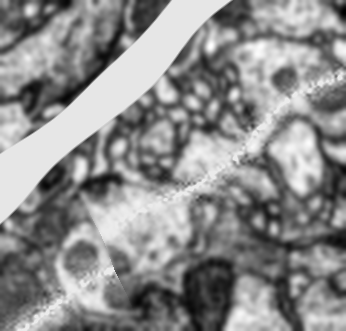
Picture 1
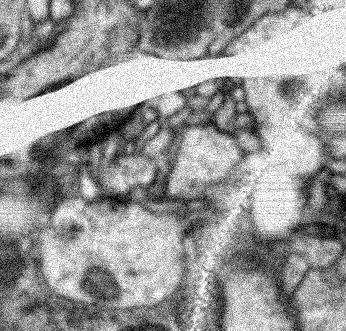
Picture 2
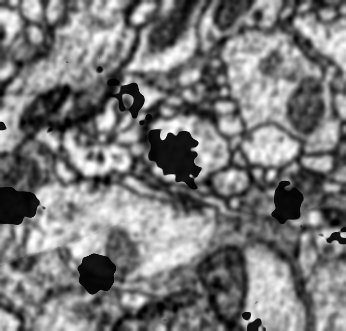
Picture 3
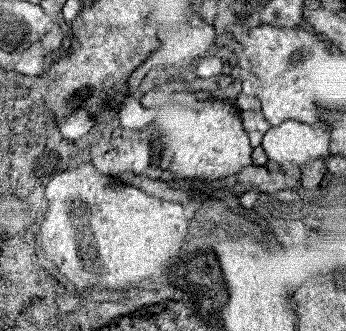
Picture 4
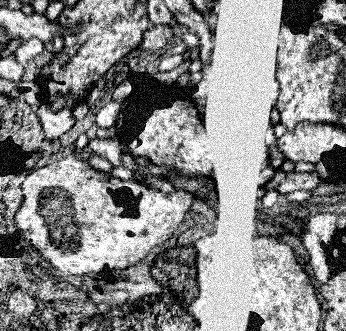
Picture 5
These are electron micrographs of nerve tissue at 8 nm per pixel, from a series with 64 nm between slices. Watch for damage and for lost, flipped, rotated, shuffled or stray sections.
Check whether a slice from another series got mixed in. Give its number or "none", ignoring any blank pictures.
none

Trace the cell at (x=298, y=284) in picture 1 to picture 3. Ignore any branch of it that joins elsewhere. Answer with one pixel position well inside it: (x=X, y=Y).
(x=307, y=252)

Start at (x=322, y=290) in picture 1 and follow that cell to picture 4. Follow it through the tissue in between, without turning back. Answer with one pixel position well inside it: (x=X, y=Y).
(x=335, y=317)

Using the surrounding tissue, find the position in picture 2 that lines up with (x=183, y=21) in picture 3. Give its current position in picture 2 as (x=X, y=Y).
(x=194, y=17)

